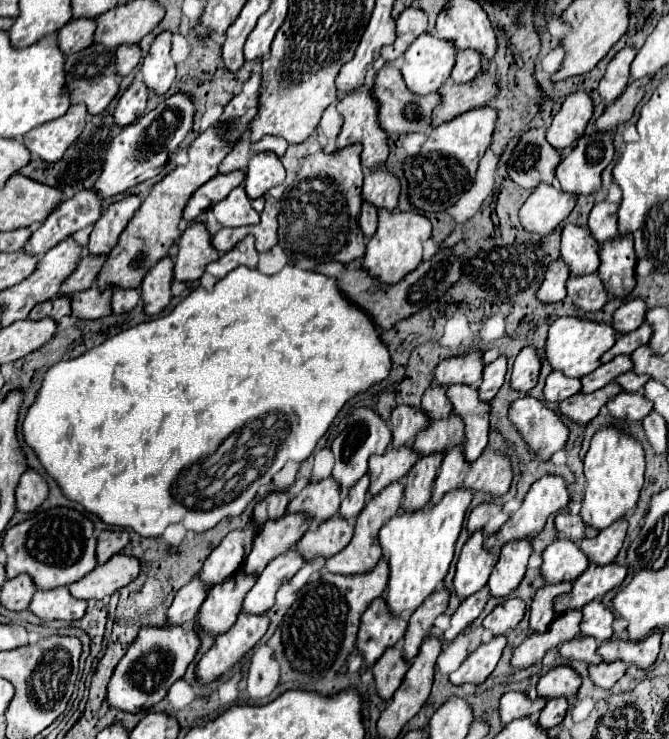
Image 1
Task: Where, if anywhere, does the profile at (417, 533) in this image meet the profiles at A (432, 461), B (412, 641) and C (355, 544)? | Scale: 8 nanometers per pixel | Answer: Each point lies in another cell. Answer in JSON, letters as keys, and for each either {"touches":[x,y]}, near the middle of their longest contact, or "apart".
{"A":{"touches":[414,511]},"B":{"touches":[425,600]},"C":{"touches":[379,532]}}

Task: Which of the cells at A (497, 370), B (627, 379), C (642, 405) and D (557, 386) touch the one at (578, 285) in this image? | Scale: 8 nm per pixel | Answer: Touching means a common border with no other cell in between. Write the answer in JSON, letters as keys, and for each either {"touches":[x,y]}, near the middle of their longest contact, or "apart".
{"A":"apart","B":"apart","C":"apart","D":"apart"}

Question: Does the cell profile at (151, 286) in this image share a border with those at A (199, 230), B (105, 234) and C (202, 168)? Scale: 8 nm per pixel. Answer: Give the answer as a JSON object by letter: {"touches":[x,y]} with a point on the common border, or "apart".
{"A":{"touches":[173,270]},"B":"apart","C":{"touches":[150,269]}}

